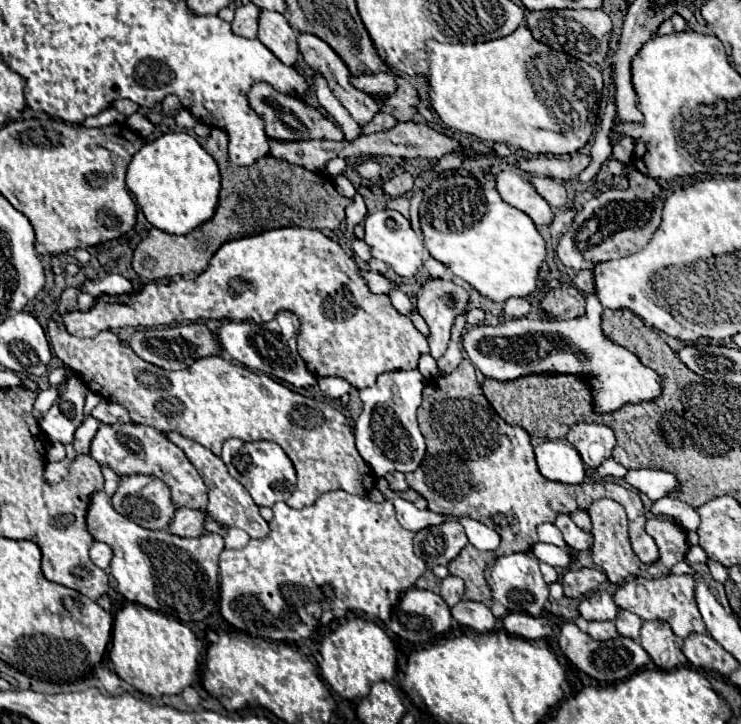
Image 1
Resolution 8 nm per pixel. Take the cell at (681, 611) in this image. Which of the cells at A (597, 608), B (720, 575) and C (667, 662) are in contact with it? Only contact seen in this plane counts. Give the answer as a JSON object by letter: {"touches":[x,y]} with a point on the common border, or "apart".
{"A":{"touches":[614,601]},"B":"apart","C":{"touches":[668,623]}}

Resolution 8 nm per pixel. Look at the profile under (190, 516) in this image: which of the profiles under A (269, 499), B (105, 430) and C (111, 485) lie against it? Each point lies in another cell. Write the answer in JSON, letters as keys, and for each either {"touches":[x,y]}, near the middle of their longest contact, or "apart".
{"A":"apart","B":{"touches":[192,507]},"C":"apart"}

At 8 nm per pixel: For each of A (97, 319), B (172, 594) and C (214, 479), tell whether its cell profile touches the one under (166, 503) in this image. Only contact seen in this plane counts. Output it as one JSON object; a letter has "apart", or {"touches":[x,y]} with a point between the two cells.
{"A":"apart","B":{"touches":[134,521]},"C":"apart"}

